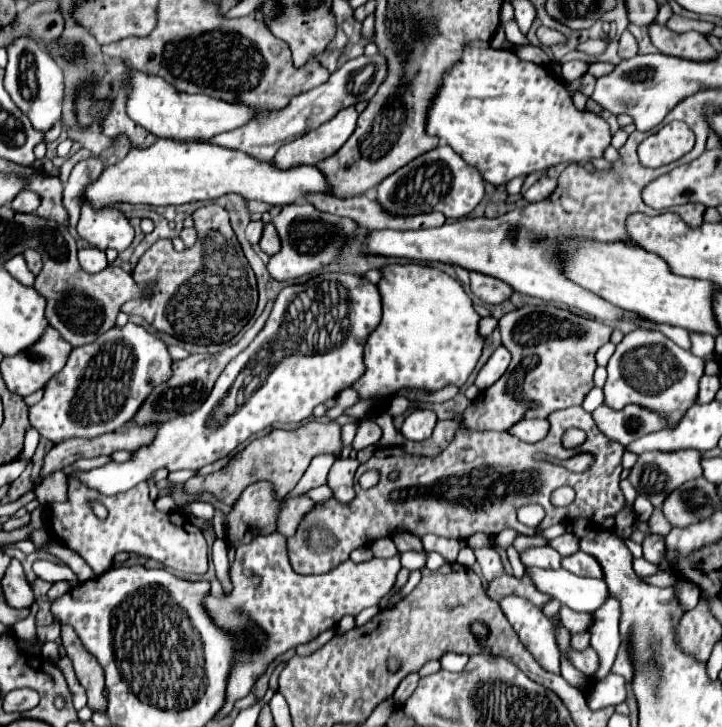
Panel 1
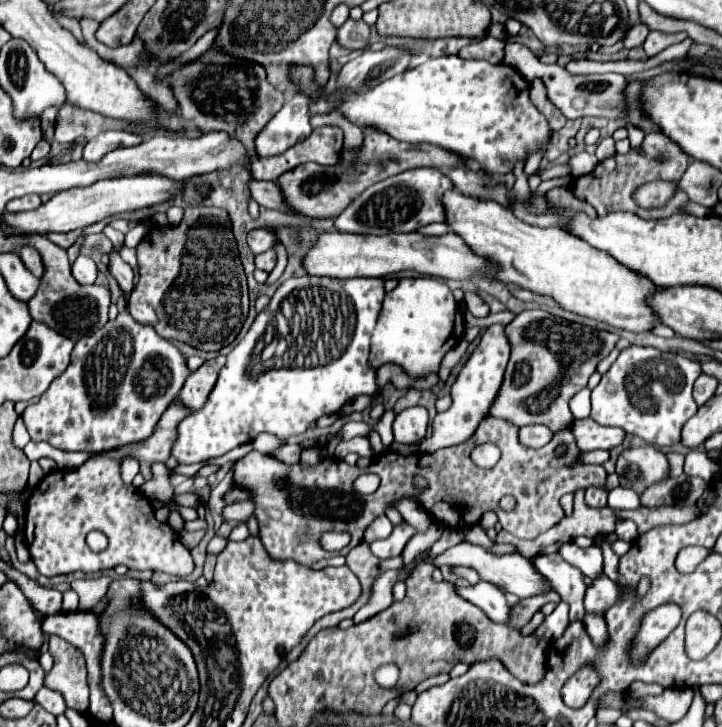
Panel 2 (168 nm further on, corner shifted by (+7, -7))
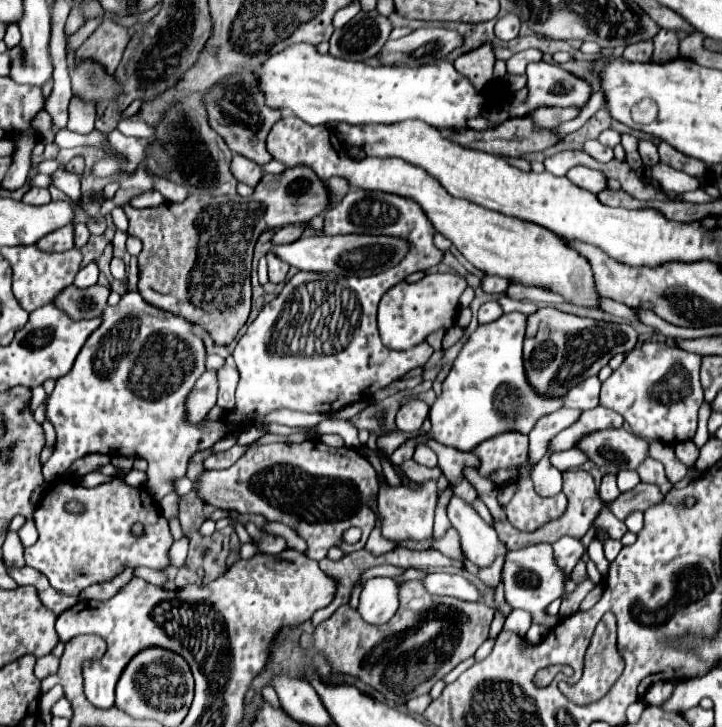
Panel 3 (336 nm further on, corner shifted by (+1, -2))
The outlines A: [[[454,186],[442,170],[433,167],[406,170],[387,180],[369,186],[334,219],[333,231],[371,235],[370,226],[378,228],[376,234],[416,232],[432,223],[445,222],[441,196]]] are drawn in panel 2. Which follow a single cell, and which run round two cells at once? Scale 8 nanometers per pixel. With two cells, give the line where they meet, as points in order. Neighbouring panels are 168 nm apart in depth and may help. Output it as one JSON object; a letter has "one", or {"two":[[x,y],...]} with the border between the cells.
{"A":"one"}

